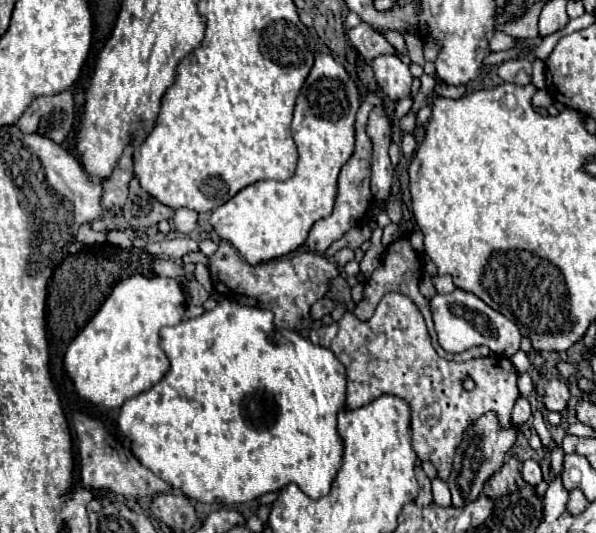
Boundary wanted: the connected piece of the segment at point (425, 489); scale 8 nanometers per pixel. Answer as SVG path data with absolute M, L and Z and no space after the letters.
M415 468L415 476L417 476L417 482L419 482L419 496L415 498L415 504L419 508L423 508L425 504L431 504L433 502L433 496L431 496L431 480L425 476L425 472L421 468Z

